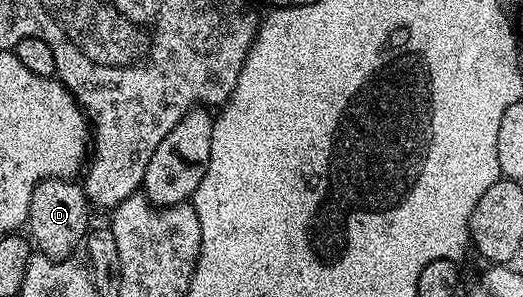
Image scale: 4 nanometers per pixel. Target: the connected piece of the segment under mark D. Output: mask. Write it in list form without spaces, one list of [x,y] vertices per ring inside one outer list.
[[[46,178],[36,184],[33,196],[29,196],[25,230],[38,253],[44,254],[46,258],[67,260],[74,255],[71,253],[78,246],[80,249],[84,245],[88,229],[92,225],[91,213],[93,210],[88,203],[87,193],[78,181],[69,178]]]

